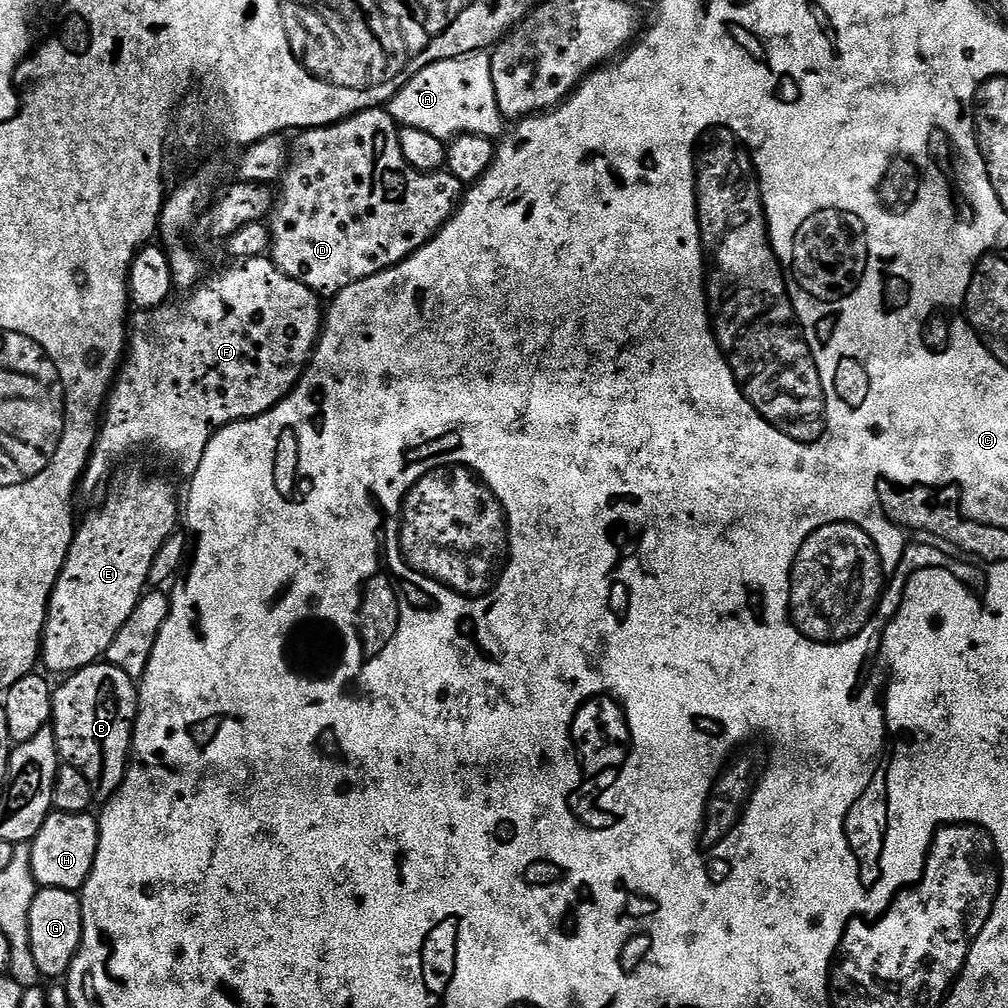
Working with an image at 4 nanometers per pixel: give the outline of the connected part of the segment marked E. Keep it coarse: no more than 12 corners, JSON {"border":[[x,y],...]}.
{"border":[[132,472],[79,521],[42,664],[97,663],[134,614],[182,504]]}

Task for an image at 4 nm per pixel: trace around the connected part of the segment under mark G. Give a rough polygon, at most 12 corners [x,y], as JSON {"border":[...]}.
{"border":[[40,888],[28,908],[36,971],[67,977],[82,942],[77,893]]}

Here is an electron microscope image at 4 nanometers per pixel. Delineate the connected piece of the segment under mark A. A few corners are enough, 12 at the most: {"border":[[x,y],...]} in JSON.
{"border":[[487,51],[415,69],[386,111],[445,142],[500,138]]}

